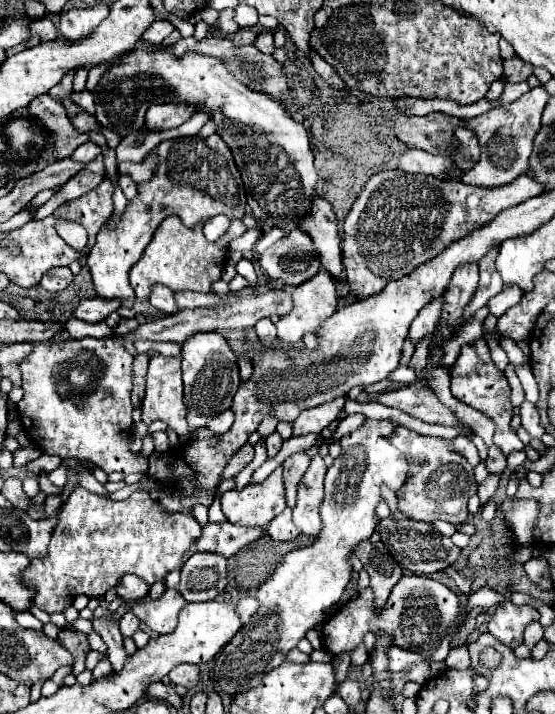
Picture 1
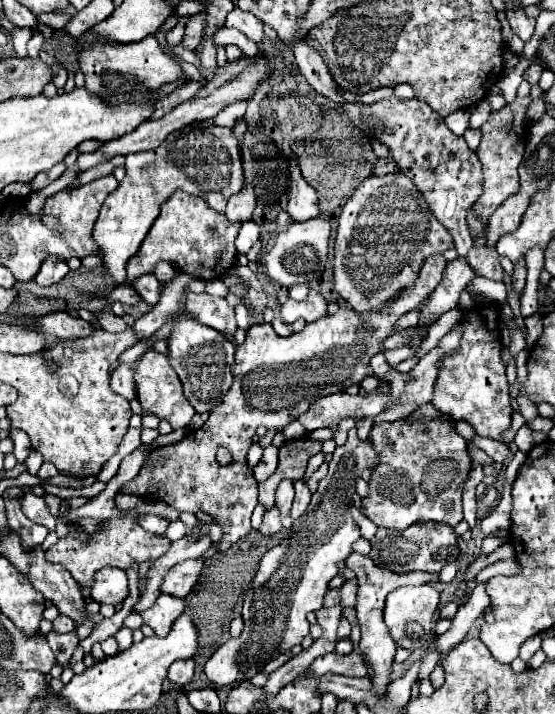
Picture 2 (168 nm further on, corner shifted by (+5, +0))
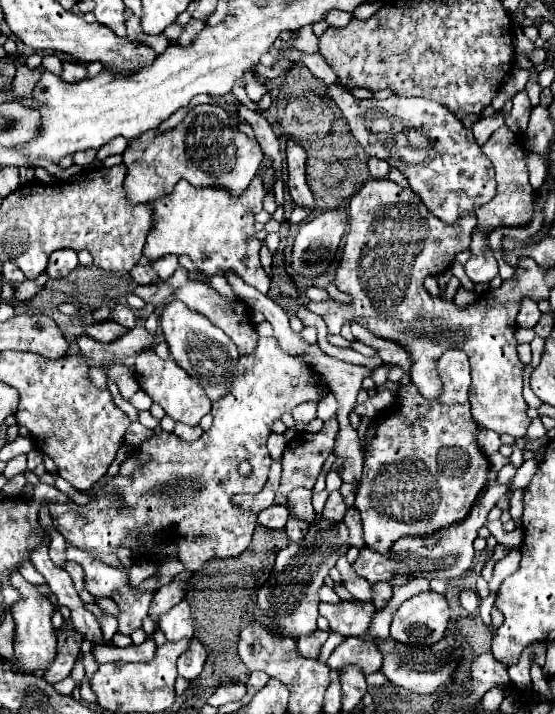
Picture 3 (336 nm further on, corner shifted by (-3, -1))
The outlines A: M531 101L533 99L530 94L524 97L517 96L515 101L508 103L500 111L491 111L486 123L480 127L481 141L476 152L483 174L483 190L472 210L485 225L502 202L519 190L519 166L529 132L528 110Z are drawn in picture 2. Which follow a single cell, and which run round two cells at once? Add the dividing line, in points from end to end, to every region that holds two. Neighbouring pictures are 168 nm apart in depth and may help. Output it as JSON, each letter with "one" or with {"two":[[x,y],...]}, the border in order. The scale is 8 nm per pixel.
{"A":"one"}

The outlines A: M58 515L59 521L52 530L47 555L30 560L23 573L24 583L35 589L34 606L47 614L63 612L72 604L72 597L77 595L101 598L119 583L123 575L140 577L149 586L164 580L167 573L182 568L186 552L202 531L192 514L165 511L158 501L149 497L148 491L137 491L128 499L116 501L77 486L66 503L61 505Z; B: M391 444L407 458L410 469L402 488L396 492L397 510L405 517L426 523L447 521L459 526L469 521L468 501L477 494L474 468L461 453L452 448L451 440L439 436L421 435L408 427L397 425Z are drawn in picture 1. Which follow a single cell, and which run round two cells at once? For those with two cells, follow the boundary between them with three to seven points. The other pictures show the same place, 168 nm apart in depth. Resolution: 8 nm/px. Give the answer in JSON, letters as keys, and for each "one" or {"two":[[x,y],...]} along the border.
{"A":"one","B":"one"}

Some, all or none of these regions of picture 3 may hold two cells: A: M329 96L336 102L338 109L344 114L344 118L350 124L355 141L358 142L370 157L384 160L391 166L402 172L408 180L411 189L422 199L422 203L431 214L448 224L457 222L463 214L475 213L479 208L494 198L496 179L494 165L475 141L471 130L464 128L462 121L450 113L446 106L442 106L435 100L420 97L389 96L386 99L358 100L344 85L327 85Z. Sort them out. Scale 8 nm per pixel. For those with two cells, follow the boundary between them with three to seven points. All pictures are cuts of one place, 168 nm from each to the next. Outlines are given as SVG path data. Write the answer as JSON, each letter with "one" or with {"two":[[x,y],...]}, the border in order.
{"A":"one"}

